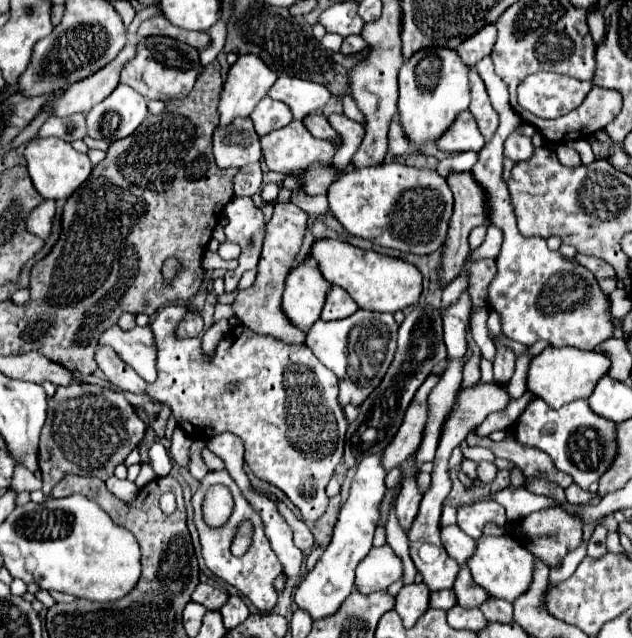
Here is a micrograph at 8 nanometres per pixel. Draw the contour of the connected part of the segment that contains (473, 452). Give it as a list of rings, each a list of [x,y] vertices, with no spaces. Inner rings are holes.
[[[465,441],[459,447],[464,457],[475,462],[482,460],[493,462],[495,460],[495,455],[482,447],[469,447]]]

